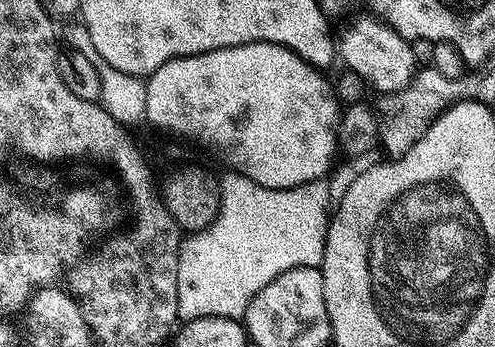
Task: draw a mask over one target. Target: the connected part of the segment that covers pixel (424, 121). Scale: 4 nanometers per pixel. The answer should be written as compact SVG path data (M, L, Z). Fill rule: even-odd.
M427 64L416 69L407 81L407 86L400 90L395 90L391 94L384 94L378 99L380 102L373 106L373 113L379 125L377 137L378 145L383 146L384 155L392 159L400 158L428 128L435 123L436 118L447 109L454 106L456 102L471 102L471 96L463 96L463 77L446 78L437 72L435 67Z

